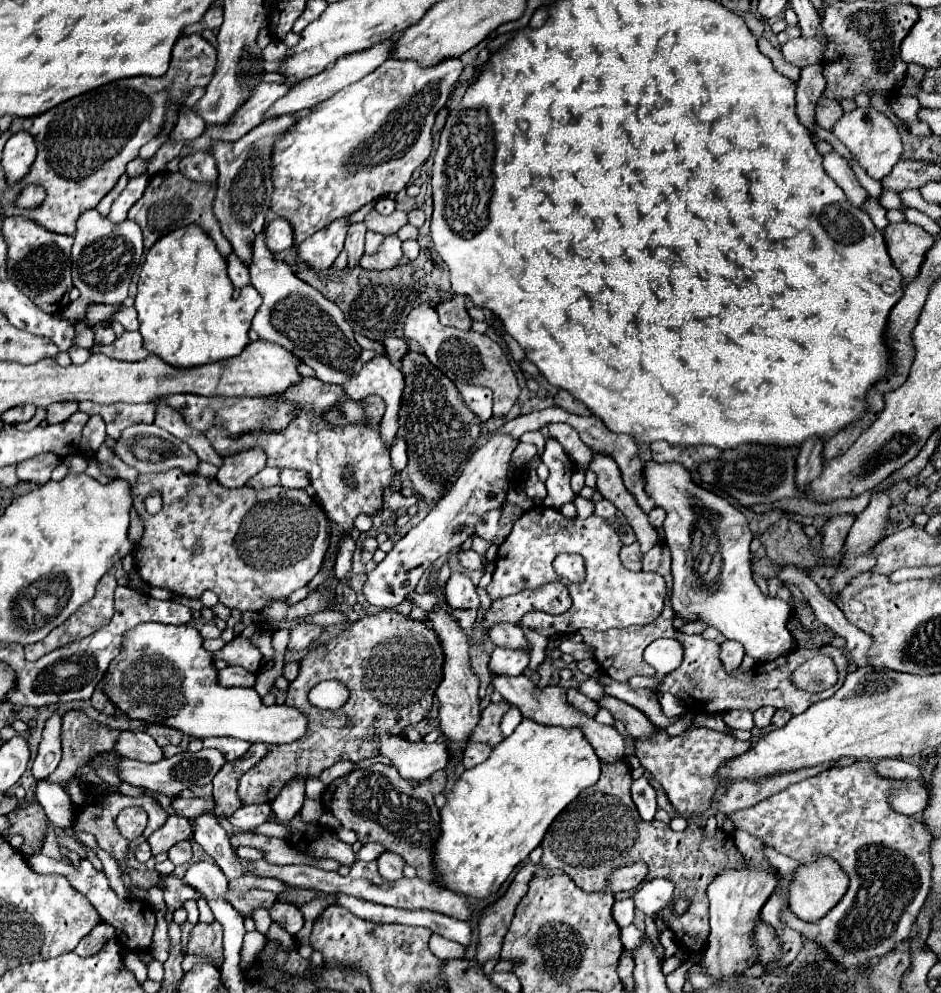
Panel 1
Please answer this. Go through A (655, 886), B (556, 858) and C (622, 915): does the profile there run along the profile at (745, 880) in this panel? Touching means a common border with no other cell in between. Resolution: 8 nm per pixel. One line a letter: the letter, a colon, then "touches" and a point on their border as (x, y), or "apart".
A: apart
B: touches (712, 880)
C: apart

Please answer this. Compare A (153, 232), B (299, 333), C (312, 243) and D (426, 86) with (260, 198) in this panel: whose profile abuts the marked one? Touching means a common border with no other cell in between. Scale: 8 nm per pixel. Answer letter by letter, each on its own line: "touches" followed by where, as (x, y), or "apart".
A: touches (218, 220)
B: touches (251, 245)
C: apart
D: touches (272, 164)

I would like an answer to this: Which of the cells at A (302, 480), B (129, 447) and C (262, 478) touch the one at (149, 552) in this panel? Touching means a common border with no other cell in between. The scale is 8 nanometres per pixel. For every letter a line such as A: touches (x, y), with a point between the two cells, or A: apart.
A: touches (291, 488)
B: touches (168, 471)
C: touches (260, 488)

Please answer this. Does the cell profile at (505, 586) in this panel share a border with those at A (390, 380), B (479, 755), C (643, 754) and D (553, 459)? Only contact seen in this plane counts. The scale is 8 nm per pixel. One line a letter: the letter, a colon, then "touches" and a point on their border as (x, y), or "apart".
A: apart
B: apart
C: apart
D: touches (550, 506)

